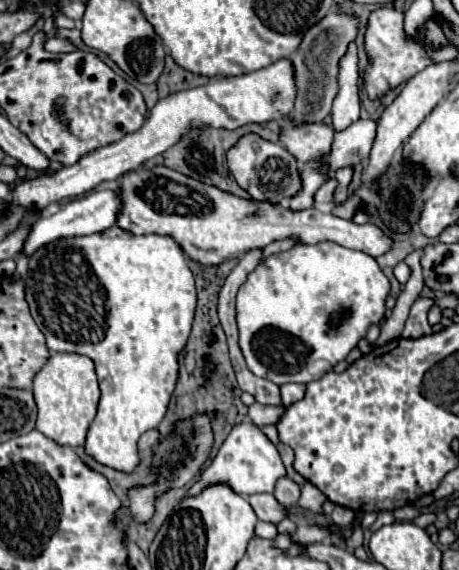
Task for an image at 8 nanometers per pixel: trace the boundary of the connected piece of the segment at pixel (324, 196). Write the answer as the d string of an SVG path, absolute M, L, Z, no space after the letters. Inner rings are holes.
M328 180L326 184L322 184L316 194L314 194L314 202L316 204L322 204L322 202L332 202L332 196L334 196L334 188L336 188L336 180Z

